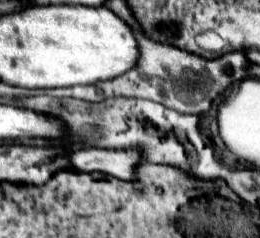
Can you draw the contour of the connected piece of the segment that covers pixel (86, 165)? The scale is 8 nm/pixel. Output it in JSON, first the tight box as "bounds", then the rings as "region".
{"bounds":[68,148,140,180],"region":[[[76,148],[76,150],[70,150],[68,162],[72,170],[104,172],[116,178],[130,180],[134,174],[134,168],[140,164],[140,154],[134,150]]]}

